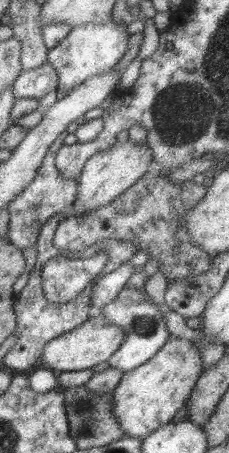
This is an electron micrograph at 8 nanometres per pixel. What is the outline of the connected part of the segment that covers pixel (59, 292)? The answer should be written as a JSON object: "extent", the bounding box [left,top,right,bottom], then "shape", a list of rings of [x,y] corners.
{"extent":[41,252,106,305],"shape":[[[104,252],[84,259],[66,259],[59,255],[48,259],[41,268],[44,299],[56,305],[72,300],[102,270],[106,259]]]}

